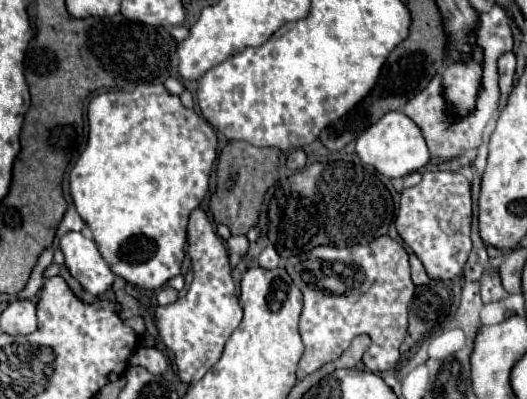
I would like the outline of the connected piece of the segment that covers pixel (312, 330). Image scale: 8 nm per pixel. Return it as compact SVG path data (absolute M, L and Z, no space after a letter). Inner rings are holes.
M379 237L367 245L355 245L347 249L339 247L315 247L315 251L307 251L297 257L289 257L285 265L289 277L303 293L303 313L299 319L299 333L305 343L305 353L297 367L297 379L305 379L313 371L321 369L325 363L335 361L351 341L367 333L371 337L371 347L367 349L365 365L373 373L383 373L399 361L399 345L407 333L407 307L413 297L415 285L409 277L409 257L407 251L391 237Z

